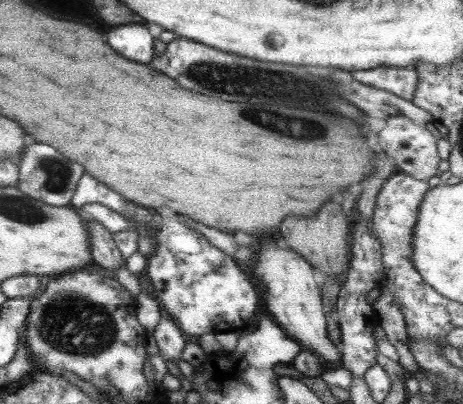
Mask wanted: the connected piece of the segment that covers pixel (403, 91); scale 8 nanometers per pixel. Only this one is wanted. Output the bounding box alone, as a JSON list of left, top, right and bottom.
[351,67,418,102]

